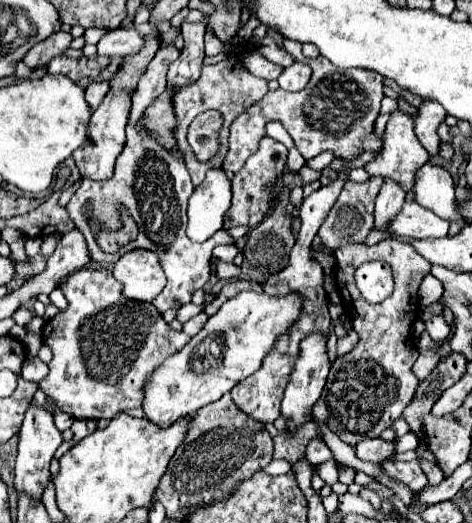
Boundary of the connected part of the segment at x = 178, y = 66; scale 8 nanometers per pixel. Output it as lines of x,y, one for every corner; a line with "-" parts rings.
202,21
182,23
182,35
184,35
184,49
182,55
168,67
168,89
160,99
170,99
170,87
192,83
200,77
200,67
204,59
204,29
206,25

